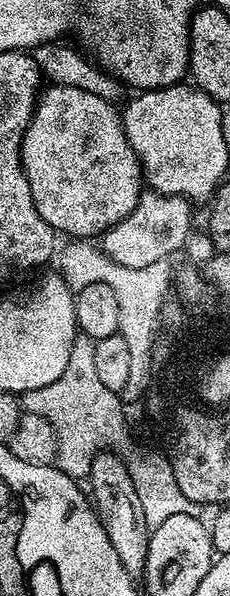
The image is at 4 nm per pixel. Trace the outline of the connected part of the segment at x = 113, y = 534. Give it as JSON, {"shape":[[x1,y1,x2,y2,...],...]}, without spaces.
{"shape":[[114,450,99,452,95,456,88,477,88,496,92,507,98,513,100,531,108,534,108,542,112,542,112,550,116,550,116,558,120,558,120,566,132,578,142,575,142,567,146,565,146,546,148,543,148,527,142,514,140,498,136,494,136,486,130,477,127,461,121,460]]}

